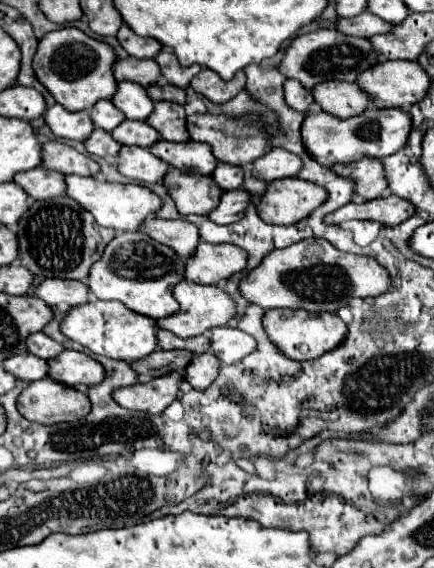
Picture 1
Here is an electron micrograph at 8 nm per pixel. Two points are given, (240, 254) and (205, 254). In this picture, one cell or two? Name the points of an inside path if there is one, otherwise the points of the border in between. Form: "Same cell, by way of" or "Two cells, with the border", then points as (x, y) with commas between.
Same cell, by way of (209, 259)

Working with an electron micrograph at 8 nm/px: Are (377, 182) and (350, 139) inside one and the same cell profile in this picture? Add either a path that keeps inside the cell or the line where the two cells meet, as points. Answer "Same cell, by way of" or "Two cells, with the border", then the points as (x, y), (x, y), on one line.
Two cells, with the border (332, 169), (332, 167), (335, 164), (348, 164), (351, 162), (355, 162), (355, 160), (360, 160), (365, 156), (382, 159)

